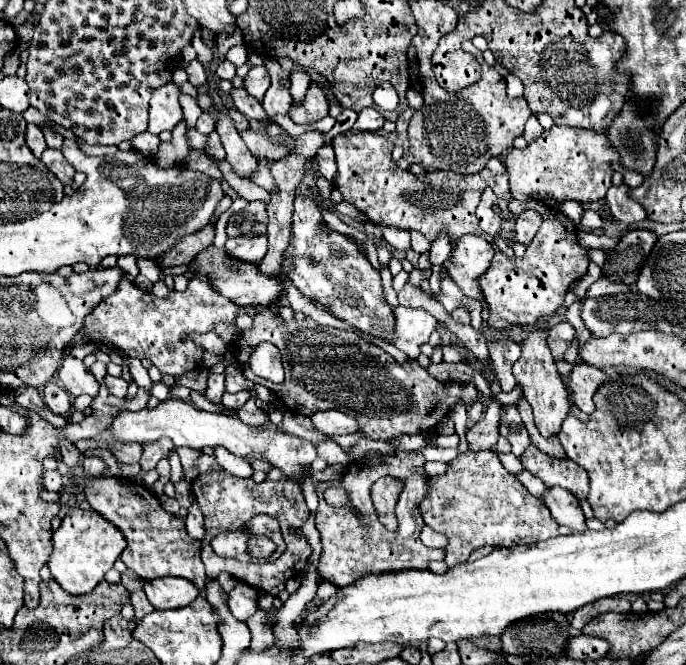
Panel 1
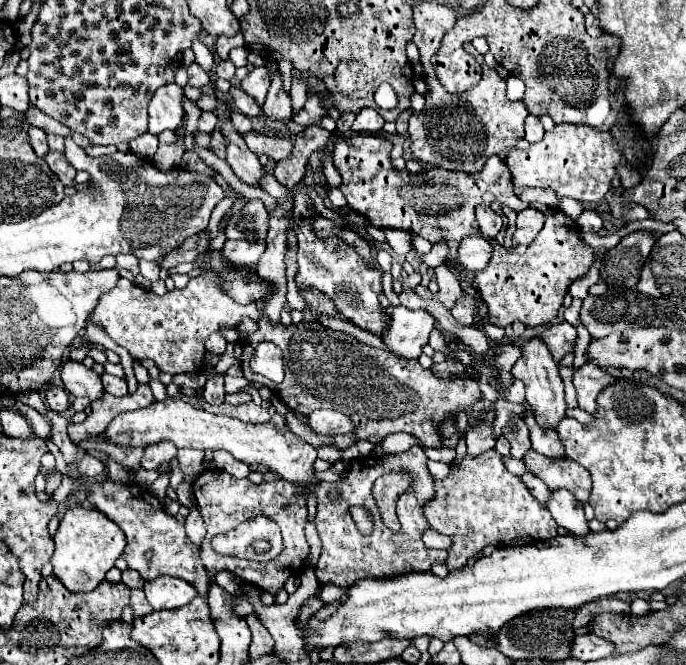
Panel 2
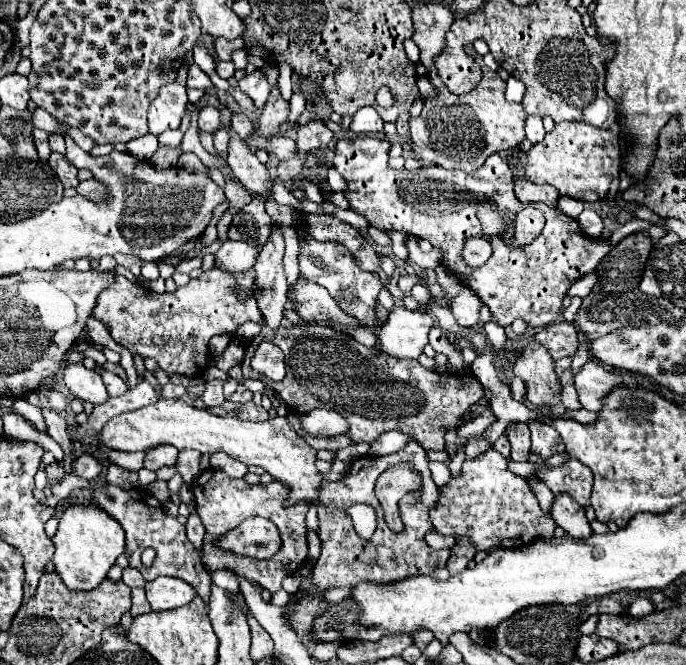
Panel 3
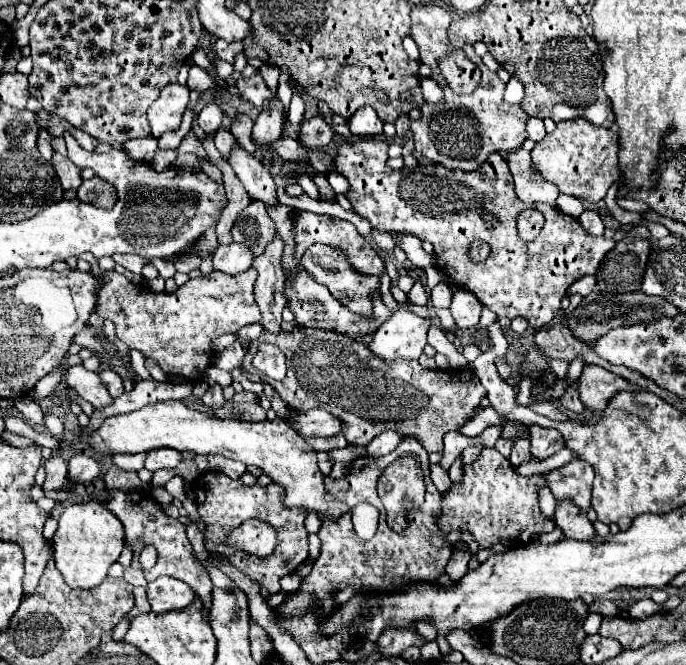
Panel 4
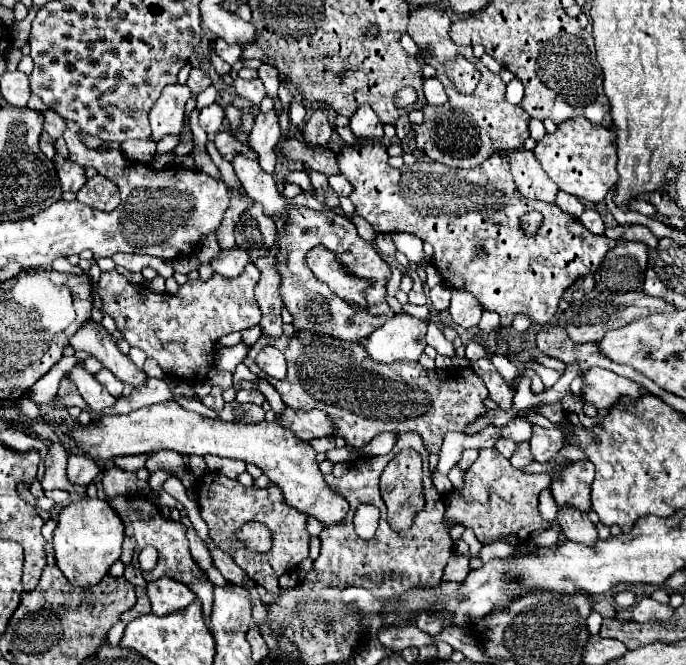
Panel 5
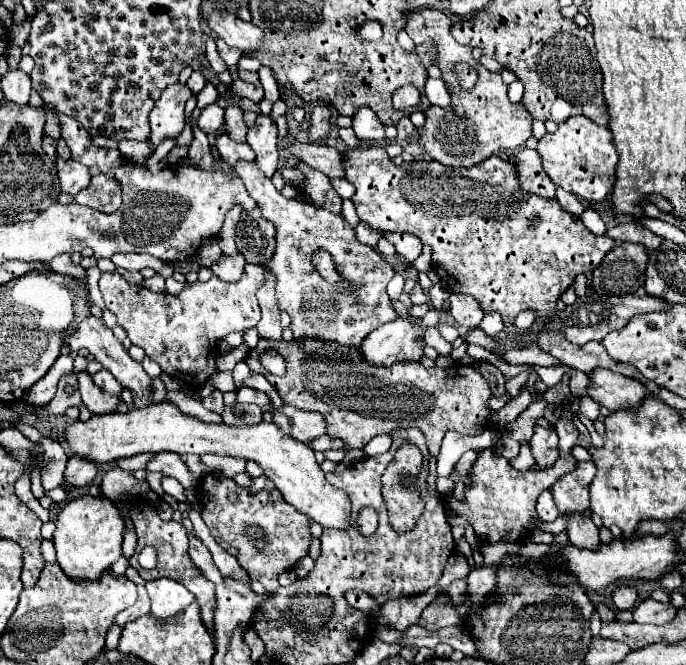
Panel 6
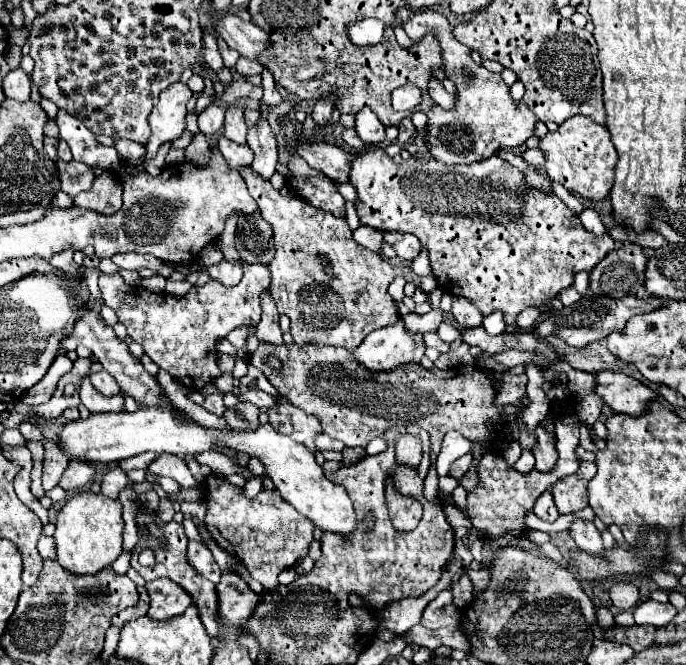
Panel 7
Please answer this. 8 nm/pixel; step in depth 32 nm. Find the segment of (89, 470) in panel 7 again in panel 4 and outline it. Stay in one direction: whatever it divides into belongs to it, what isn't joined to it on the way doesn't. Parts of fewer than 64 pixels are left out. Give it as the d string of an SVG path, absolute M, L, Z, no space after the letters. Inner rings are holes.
M74 454L68 462L68 478L78 484L92 482L100 474L100 464L88 454Z

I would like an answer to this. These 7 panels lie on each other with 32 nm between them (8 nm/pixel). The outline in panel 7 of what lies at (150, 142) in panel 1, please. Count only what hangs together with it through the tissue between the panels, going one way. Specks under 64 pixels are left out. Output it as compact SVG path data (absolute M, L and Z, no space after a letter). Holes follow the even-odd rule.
M114 140L114 148L116 148L120 160L132 160L132 158L144 156L144 146L138 146L130 140Z

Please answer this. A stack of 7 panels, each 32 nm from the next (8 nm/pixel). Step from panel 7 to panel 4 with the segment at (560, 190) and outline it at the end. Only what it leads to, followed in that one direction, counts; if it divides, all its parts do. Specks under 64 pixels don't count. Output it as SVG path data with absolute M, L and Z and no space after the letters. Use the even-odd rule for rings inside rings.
M560 194L558 196L556 199L556 207L559 210L562 210L564 214L568 214L573 218L578 218L584 211L583 204L579 199L566 194Z

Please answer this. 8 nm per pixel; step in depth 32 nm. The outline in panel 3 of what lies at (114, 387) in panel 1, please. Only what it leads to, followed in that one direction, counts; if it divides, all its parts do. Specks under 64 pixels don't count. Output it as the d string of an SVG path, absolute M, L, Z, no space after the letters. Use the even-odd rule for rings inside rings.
M100 370L100 376L106 384L106 390L110 396L122 396L126 392L126 384L120 376L116 376L114 372L108 372L108 370Z

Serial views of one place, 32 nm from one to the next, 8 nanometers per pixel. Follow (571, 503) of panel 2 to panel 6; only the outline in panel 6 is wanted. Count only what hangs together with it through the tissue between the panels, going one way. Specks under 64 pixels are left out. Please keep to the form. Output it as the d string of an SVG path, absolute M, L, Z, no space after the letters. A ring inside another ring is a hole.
M570 514L570 524L568 524L568 538L574 546L586 548L586 550L598 550L600 548L600 536L598 528L590 518L584 518L580 514Z

